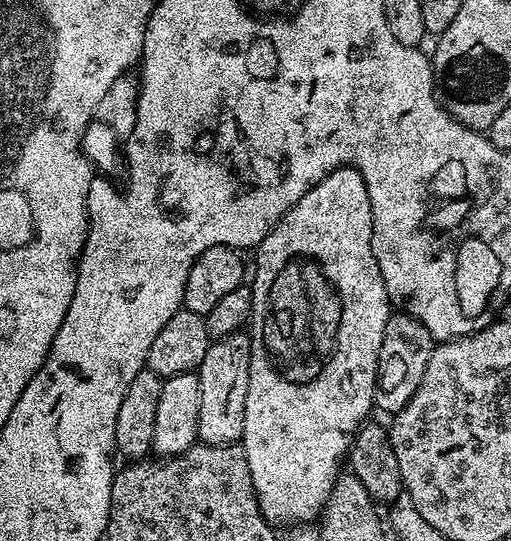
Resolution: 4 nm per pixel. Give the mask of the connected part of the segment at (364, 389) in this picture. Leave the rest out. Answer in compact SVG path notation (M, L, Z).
M342 166L339 170L329 172L321 179L316 186L311 186L309 192L305 192L305 196L301 196L301 200L297 200L297 204L293 204L293 208L289 208L289 212L285 212L285 216L278 224L272 228L265 236L265 240L261 240L255 254L255 279L249 282L251 287L251 317L249 319L249 333L251 336L251 359L249 360L249 393L245 396L245 428L241 445L245 452L245 460L249 460L249 472L253 476L253 488L257 492L257 500L261 512L272 524L278 522L299 522L295 524L311 524L322 515L323 509L327 507L329 496L335 487L335 481L338 480L341 471L345 466L345 459L351 453L351 445L355 439L355 433L362 428L363 423L372 417L371 410L375 406L375 381L379 375L379 353L381 352L381 344L385 336L385 324L391 319L393 307L391 305L391 297L385 292L385 280L381 276L381 268L379 267L380 255L377 253L377 239L373 232L373 212L371 211L371 201L369 200L369 192L365 188L365 180L361 176L361 172L357 172L351 166Z

